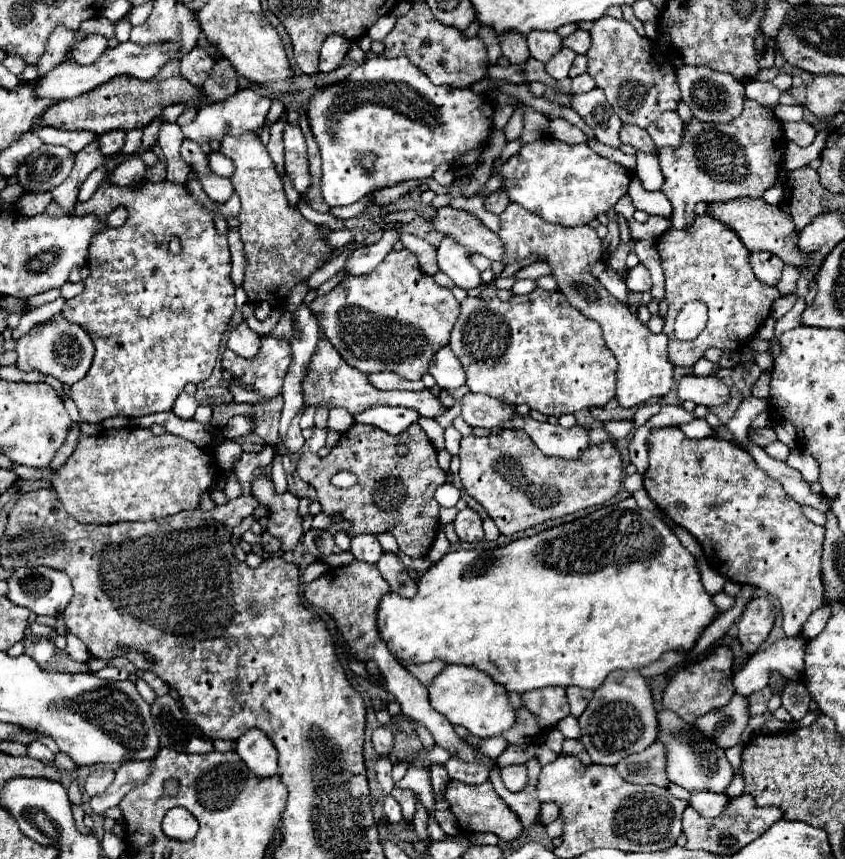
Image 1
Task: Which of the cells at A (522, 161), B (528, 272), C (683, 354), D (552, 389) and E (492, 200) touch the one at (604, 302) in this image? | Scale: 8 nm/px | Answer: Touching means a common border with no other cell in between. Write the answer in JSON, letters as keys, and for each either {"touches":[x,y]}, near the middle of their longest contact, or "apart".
{"A":{"touches":[543,219]},"B":{"touches":[548,265]},"C":{"touches":[667,348]},"D":{"touches":[601,335]},"E":{"touches":[503,209]}}

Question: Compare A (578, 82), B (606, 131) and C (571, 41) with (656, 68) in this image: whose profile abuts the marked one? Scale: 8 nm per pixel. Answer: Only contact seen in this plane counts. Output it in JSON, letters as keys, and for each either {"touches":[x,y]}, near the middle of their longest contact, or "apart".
{"A":{"touches":[591,79]},"B":{"touches":[610,104]},"C":{"touches":[589,43]}}

